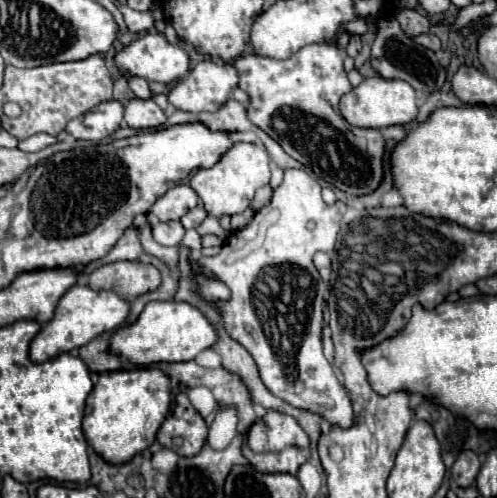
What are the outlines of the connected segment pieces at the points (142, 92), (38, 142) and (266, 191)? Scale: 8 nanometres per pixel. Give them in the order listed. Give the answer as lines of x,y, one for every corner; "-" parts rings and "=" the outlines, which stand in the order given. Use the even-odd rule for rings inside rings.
133,77
133,79
129,79
129,87
131,87
131,91
133,91
139,99
151,99
151,97
153,97
153,91
151,91
147,79
=
37,133
37,135
31,135
29,139
25,141
19,141
19,149
21,151
39,151
39,149
45,149
47,145
51,143
57,143
57,139
53,135
45,135
45,133
=
269,185
261,187
261,189
257,191
257,195
253,197
253,201
251,201
251,209
253,209
253,211
259,211
261,207
265,207
265,205
269,203
269,199
271,199
271,193
273,193
273,189
271,189

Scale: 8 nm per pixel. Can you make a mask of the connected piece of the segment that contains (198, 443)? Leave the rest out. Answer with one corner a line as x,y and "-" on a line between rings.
179,393
175,397
175,405
171,407
167,419
157,433
157,441
179,455
191,457
201,451
205,439
207,425
203,417
195,411
189,397
185,393

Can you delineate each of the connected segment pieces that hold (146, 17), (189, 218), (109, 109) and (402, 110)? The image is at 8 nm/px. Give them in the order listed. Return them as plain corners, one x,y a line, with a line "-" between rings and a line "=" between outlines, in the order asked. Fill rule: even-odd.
123,5
121,7
121,13
125,17
125,23
127,23
129,31
133,31
133,33
145,33
147,29
153,27
155,19
163,17
161,7
155,13
149,13
149,11
133,11
133,9
129,9
129,7
=
195,207
193,211
189,211
185,217
181,217
179,221
181,221
181,225
185,227
185,229
195,229
195,227
199,227
203,221
205,221
205,217
207,217
209,213
205,211
205,207
=
105,101
93,107
93,111
87,111
85,115
79,115
69,121
67,133
71,133
75,139
91,139
99,141
109,137
123,119
123,105
119,101
=
379,75
363,79
359,87
347,93
341,99
341,113
353,127
391,127
391,125
409,125
417,117
417,95
415,89
405,81
387,81

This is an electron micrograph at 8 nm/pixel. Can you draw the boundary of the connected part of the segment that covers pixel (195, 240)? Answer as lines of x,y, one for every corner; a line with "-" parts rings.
187,230
181,245
189,248
191,251
197,252
202,248
201,237
197,231

